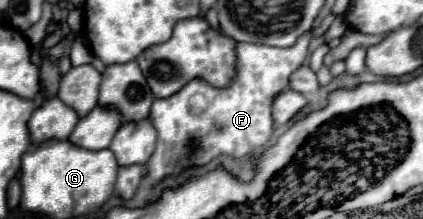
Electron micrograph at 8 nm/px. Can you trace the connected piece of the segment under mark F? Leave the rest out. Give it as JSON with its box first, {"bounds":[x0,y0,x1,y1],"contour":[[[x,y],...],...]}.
{"bounds":[145,31,313,183],"contour":[[[307,31],[293,47],[285,49],[259,43],[239,43],[237,77],[231,87],[215,89],[201,79],[193,79],[173,97],[155,99],[149,119],[157,129],[157,147],[145,165],[147,175],[157,183],[169,173],[179,173],[193,165],[205,165],[217,155],[245,157],[263,147],[273,133],[271,101],[287,89],[291,71],[305,63],[311,35],[313,31]]]}

